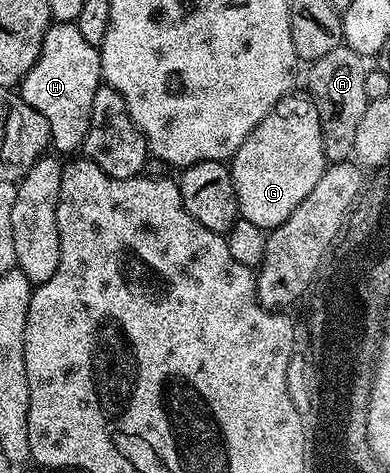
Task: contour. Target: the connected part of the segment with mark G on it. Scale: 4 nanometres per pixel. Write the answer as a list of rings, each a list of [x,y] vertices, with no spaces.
[[[293,91],[283,97],[250,131],[230,162],[240,217],[265,231],[277,229],[292,214],[326,168],[320,116],[311,96],[301,93]]]

